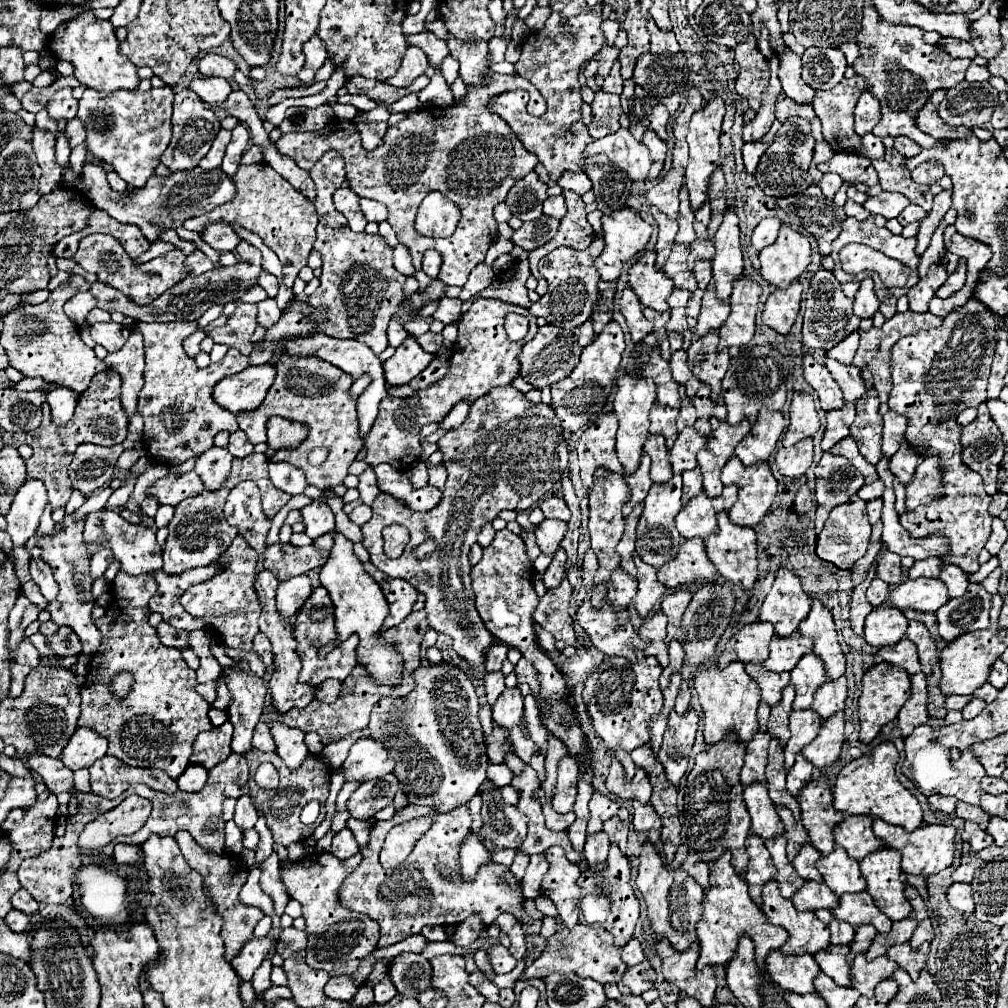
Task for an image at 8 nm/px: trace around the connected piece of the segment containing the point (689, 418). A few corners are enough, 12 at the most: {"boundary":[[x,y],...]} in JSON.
{"boundary":[[679,387],[681,407],[677,429],[685,429],[695,423],[695,407]]}

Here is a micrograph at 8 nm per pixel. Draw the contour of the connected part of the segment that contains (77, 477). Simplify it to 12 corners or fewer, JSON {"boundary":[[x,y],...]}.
{"boundary":[[79,445],[73,489],[91,495],[113,479],[123,445]]}

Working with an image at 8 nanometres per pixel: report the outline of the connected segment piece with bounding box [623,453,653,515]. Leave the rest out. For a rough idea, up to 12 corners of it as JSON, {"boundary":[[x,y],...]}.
{"boundary":[[641,455],[637,471],[627,475],[631,499],[623,507],[627,515],[645,499],[649,479],[649,455]]}

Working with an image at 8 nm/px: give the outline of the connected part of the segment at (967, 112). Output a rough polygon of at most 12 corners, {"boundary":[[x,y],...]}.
{"boundary":[[961,81],[939,103],[949,125],[993,129],[999,91]]}

